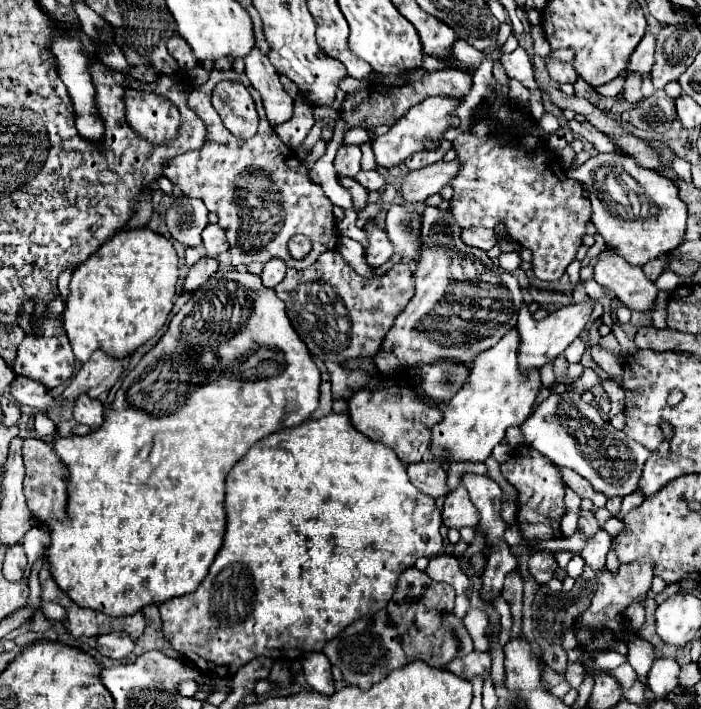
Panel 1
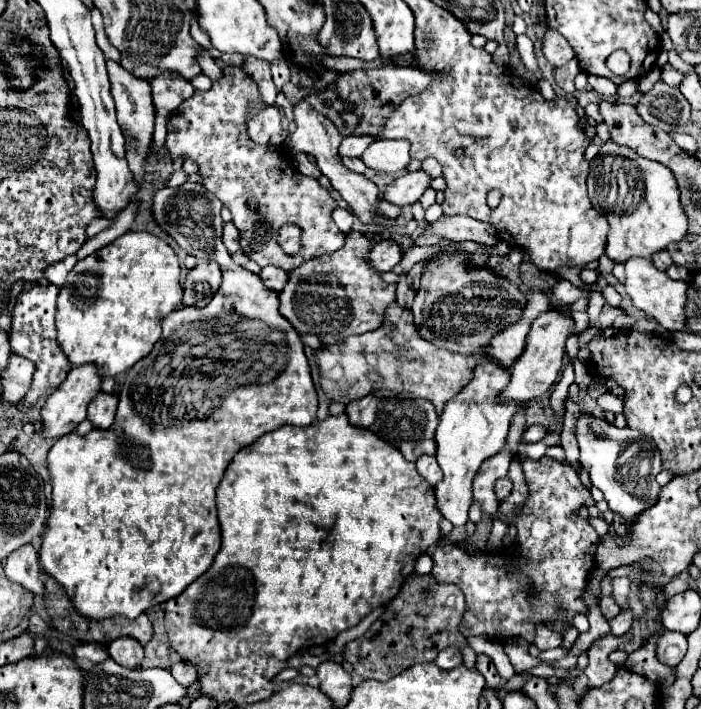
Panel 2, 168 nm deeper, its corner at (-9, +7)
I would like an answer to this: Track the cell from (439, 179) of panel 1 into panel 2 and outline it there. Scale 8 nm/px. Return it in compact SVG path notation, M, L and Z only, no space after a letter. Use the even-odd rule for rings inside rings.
M415 171L415 173L403 173L397 177L383 193L383 199L393 203L393 205L413 205L419 201L423 191L431 185L431 177L425 171Z

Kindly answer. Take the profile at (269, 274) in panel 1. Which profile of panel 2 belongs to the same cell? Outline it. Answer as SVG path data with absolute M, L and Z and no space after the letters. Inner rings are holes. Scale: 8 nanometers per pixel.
M263 267L259 271L259 277L263 279L263 285L271 291L283 291L285 283L287 283L287 273L283 273L283 269L275 269L275 267Z

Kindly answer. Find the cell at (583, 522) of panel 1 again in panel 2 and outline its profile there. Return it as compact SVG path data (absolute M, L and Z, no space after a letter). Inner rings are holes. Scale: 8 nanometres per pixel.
M543 457L539 461L523 459L521 465L529 487L529 499L521 507L521 515L515 517L518 553L510 554L521 555L529 565L522 569L515 565L523 561L518 557L495 557L499 558L496 565L493 555L487 556L487 552L469 554L453 543L439 545L431 555L431 575L435 581L455 583L463 589L465 615L459 625L463 635L493 639L523 637L527 643L533 643L537 625L553 625L553 631L563 633L577 613L587 615L583 593L587 577L597 565L595 547L599 535L577 509L585 509L585 501L591 493L569 463ZM559 611L565 611L563 621L557 615Z

